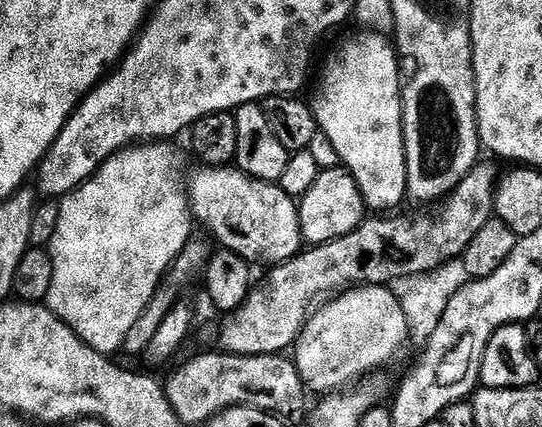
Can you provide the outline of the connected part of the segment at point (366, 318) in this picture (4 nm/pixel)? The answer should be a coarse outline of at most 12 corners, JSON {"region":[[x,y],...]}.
{"region":[[357,285],[296,339],[310,392],[385,367],[410,342],[388,286]]}

